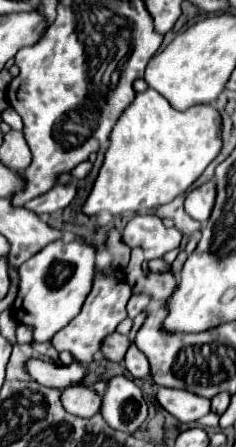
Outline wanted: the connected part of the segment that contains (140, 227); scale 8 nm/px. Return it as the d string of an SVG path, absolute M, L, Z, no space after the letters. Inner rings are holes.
M155 213L135 215L123 229L123 241L131 247L141 245L146 260L159 259L181 243L181 233L175 227L165 227Z

